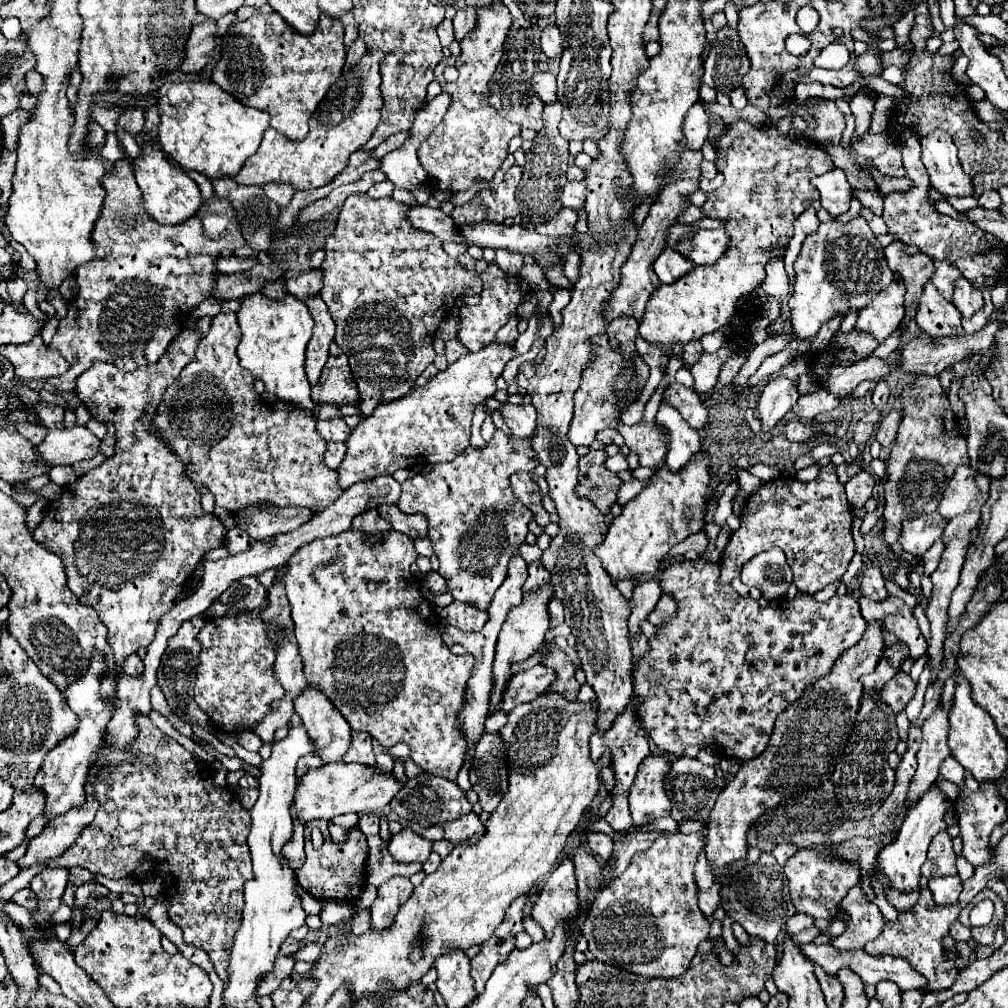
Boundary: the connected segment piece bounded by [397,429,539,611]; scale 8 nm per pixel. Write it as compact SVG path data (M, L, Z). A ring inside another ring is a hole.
M501 429L495 431L495 437L491 439L489 447L477 451L467 449L463 455L455 457L449 463L435 465L431 473L421 473L409 479L409 483L403 483L401 499L397 507L403 513L423 513L429 521L429 539L433 543L435 555L439 557L439 575L447 581L449 593L455 601L469 603L481 611L489 609L489 603L499 589L499 585L507 577L507 563L509 559L519 553L521 543L527 535L527 523L533 519L533 513L515 497L509 485L509 477L517 471L533 471L539 465L535 451L531 449L529 439L509 439Z

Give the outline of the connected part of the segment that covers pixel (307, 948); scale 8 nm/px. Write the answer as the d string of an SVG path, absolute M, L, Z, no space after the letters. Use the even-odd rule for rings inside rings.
M307 943L307 945L303 945L297 953L293 953L291 957L295 959L295 961L315 961L317 957L319 957L319 945L317 943Z

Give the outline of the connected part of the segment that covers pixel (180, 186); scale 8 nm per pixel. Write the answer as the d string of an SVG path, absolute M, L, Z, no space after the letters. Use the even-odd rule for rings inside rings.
M147 133L143 137L141 153L133 161L135 179L143 191L145 209L151 213L151 217L155 217L155 221L159 221L163 225L183 223L187 217L197 213L197 209L203 203L203 197L199 193L197 183L185 171L177 169L161 149L153 149L153 145L155 145L155 139Z

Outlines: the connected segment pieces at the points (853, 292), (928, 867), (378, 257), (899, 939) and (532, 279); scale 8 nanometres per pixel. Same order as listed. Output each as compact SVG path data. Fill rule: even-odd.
M855 217L849 223L841 223L833 219L829 223L821 223L819 229L811 233L803 243L803 249L795 261L795 277L797 277L793 285L795 291L789 299L793 333L797 339L811 339L817 335L821 325L825 325L831 317L839 313L847 315L849 311L857 311L863 305L867 305L867 301L871 301L871 297L875 297L879 289L883 289L883 285L889 285L893 281L893 271L889 269L883 257L883 247L877 241L877 237L871 233L867 221L863 217Z
M941 831L931 841L927 861L921 869L923 877L935 879L935 877L945 877L945 875L955 875L957 873L955 861L957 861L957 855L953 851L951 837L947 835L947 831Z
M383 181L367 191L369 197L365 193L347 197L337 227L325 243L325 261L321 265L325 283L321 297L337 325L335 343L349 357L349 367L359 391L357 407L361 415L369 415L377 405L397 401L413 389L415 379L435 359L433 335L447 311L455 305L455 299L481 293L479 275L467 271L457 259L449 257L433 233L415 229L407 219L409 205L395 201L393 190L391 181Z
M925 887L921 893L919 893L919 899L915 903L915 907L911 907L911 911L899 913L898 920L885 921L885 927L883 931L879 933L877 939L869 941L865 945L865 951L871 953L871 955L893 955L893 957L903 957L907 959L915 971L919 971L927 983L925 987L921 989L923 993L929 993L929 991L943 991L943 989L951 989L951 985L955 983L957 979L957 969L953 965L953 961L945 961L943 959L943 937L949 935L949 925L953 921L957 921L957 915L959 915L959 907L953 907L953 905L947 905L947 907L941 907L933 901L933 895L929 891L929 887Z
M536 263L524 265L519 275L528 281L532 290L547 290L549 288L549 283L545 279L541 267Z

